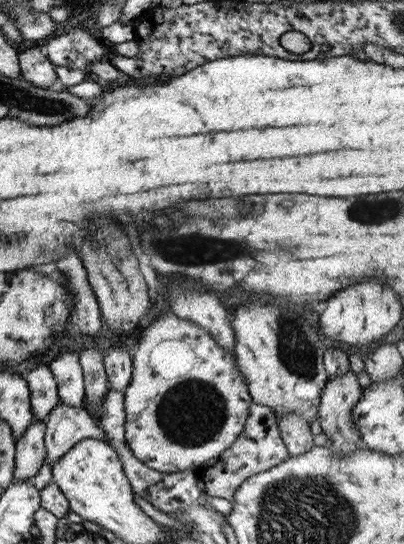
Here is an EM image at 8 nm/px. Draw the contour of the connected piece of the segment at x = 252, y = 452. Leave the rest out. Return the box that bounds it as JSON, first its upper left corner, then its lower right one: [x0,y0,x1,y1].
[193,403,289,501]

